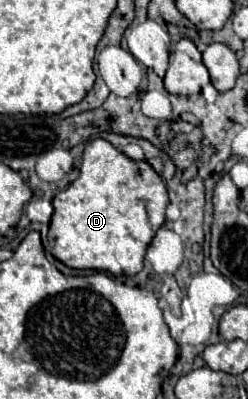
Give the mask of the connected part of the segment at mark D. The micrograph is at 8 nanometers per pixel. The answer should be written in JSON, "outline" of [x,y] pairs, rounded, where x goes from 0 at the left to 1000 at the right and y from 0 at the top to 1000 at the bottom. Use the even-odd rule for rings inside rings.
{"outline":[[[371,348],[347,358],[323,439],[274,474],[218,494],[218,539],[202,554],[202,634],[290,674],[379,674],[452,689],[548,689],[573,679],[573,654],[597,609],[669,554],[661,529],[677,514],[677,484],[653,444],[613,424],[597,404],[532,404],[492,378],[452,368],[427,348]]]}

